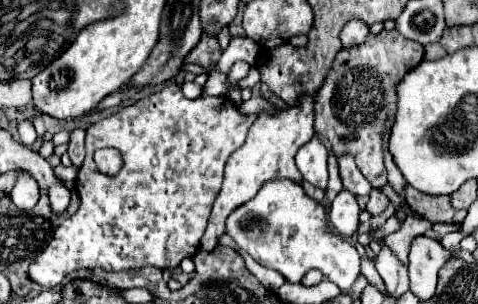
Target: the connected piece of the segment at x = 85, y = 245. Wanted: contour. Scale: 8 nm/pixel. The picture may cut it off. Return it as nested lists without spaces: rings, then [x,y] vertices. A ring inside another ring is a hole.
[[[167,84],[161,92],[141,98],[121,112],[89,126],[85,140],[87,160],[79,168],[75,182],[81,206],[73,216],[61,222],[49,246],[31,262],[29,278],[43,288],[55,288],[69,272],[79,268],[103,268],[107,272],[121,272],[155,266],[165,270],[177,268],[183,258],[195,256],[199,250],[199,238],[207,228],[213,202],[221,190],[225,162],[231,152],[245,142],[247,130],[255,120],[257,114],[241,114],[229,98],[201,96],[189,100],[183,96],[177,84]],[[107,146],[117,148],[123,158],[123,166],[115,176],[101,174],[93,160],[93,152]]]

